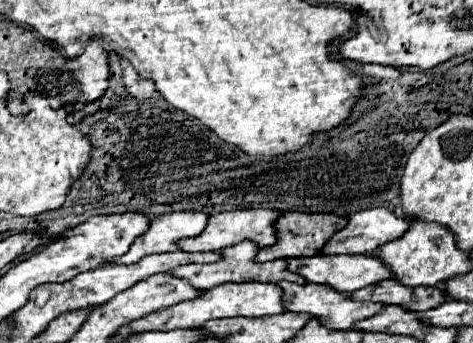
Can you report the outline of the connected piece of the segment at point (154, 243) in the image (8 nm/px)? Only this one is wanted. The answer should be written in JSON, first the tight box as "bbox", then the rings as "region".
{"bbox":[110,211,208,265],"region":[[[192,211],[152,217],[150,227],[146,229],[144,235],[134,239],[128,253],[118,259],[110,259],[110,263],[130,265],[140,261],[146,255],[176,251],[178,247],[174,247],[174,243],[178,243],[178,239],[184,239],[184,237],[200,235],[202,229],[206,227],[206,219],[208,219],[206,213],[192,213]]]}

